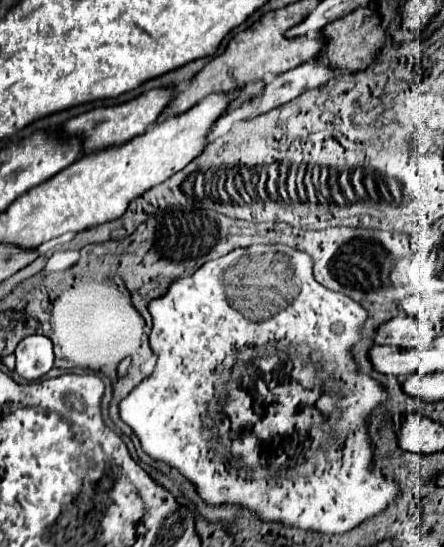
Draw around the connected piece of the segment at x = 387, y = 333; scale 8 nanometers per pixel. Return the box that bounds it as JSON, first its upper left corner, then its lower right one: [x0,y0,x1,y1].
[375,316,419,348]

